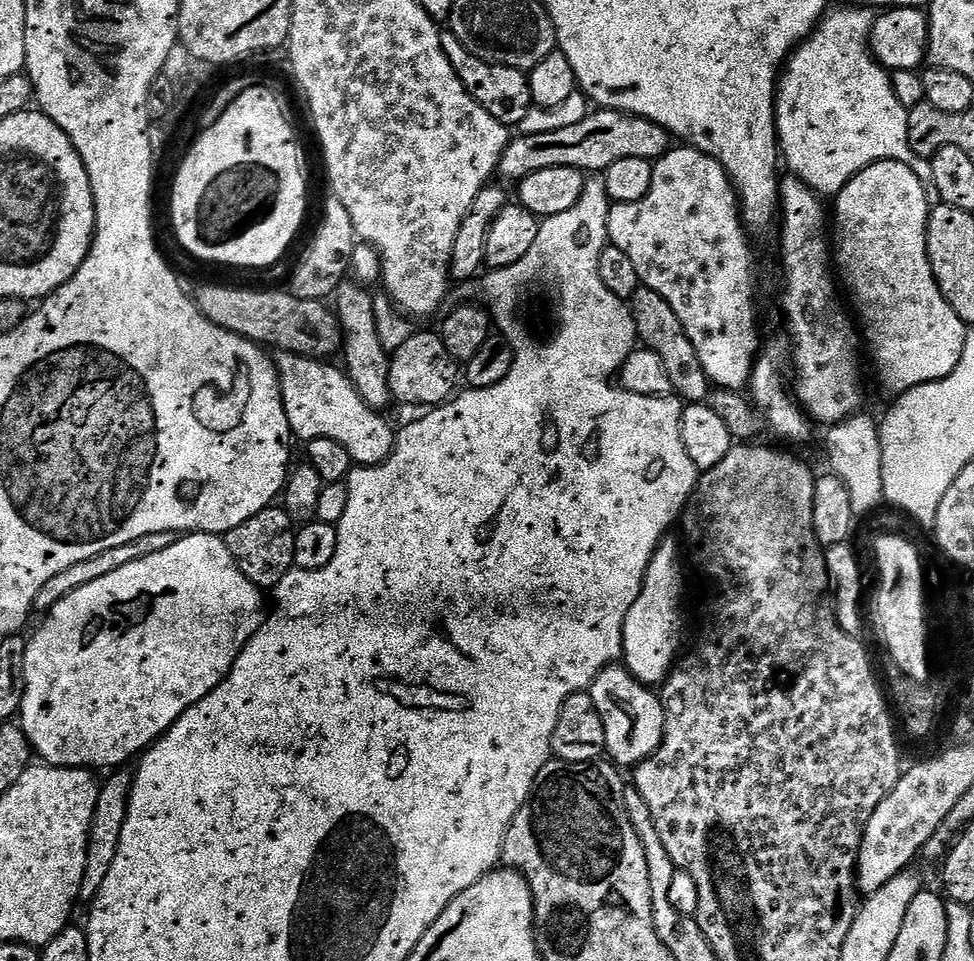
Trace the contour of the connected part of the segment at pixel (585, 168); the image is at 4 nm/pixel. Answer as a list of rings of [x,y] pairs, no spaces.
[[[592,110],[574,126],[563,127],[562,130],[547,131],[542,134],[513,135],[498,162],[496,171],[499,179],[513,180],[513,182],[525,180],[530,174],[534,174],[534,170],[550,170],[551,168],[577,168],[585,174],[602,174],[621,158],[646,158],[655,162],[669,151],[669,148],[670,137],[667,130],[646,118],[632,116],[628,112]]]

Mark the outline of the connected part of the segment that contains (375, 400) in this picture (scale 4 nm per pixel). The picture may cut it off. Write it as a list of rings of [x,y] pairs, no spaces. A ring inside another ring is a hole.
[[[345,279],[344,283],[336,287],[334,293],[334,311],[342,333],[342,357],[344,356],[343,367],[346,369],[350,382],[362,394],[362,398],[377,410],[387,409],[387,404],[393,403],[392,391],[390,390],[390,362],[392,357],[386,350],[383,338],[380,335],[381,317],[376,314],[376,300],[371,296],[367,287],[361,286],[355,279]]]

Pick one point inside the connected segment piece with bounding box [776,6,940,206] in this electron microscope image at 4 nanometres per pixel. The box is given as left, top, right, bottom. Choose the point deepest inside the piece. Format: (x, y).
(836, 112)

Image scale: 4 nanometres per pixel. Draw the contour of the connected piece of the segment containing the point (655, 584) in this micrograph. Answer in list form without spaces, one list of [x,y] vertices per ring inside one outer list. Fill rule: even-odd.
[[[672,538],[661,540],[656,547],[654,558],[646,570],[646,578],[634,606],[630,606],[630,614],[626,614],[624,623],[624,655],[622,663],[635,680],[647,686],[660,686],[667,680],[669,672],[677,663],[676,651],[680,648],[680,595],[684,592],[684,576],[676,563],[680,556],[676,553],[676,544]]]

